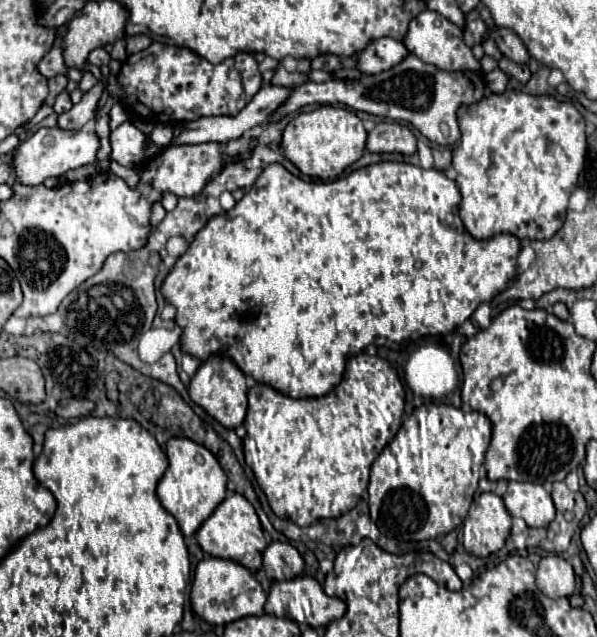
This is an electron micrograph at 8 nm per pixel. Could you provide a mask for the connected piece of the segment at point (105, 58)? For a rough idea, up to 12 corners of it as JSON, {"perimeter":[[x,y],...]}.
{"perimeter":[[103,48],[87,56],[91,66],[101,68],[111,62]]}

